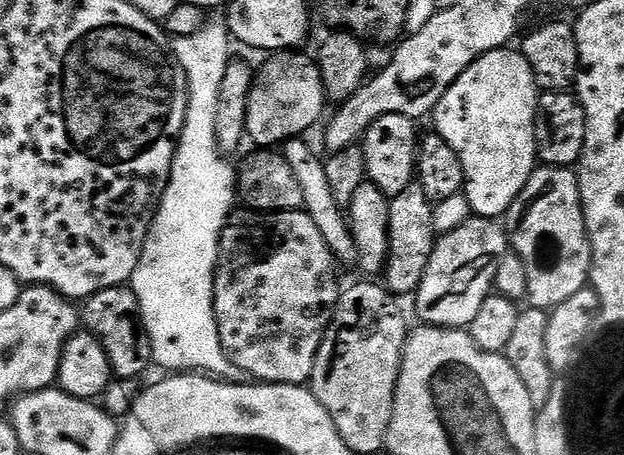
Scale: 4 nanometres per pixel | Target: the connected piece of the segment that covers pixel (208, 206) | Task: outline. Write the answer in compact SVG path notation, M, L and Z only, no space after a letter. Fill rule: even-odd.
M220 20L218 22L207 21L195 34L175 37L171 43L174 56L180 62L186 76L186 90L188 93L186 97L186 117L184 118L182 133L178 135L178 151L174 153L170 181L164 190L162 201L158 204L158 212L154 216L150 233L146 235L146 241L142 247L142 257L138 263L138 269L135 270L132 277L132 287L136 298L140 302L140 314L150 339L150 355L153 363L155 365L159 364L162 368L167 368L165 371L170 374L209 374L214 378L226 378L229 377L226 375L232 372L231 362L222 350L220 334L216 326L216 314L214 313L214 271L218 269L218 245L222 242L222 231L231 219L230 211L234 208L234 200L236 204L236 168L235 165L232 166L226 161L229 159L223 153L219 152L218 143L216 142L216 106L220 102L220 82L224 82L225 71L228 62L232 58L230 44L232 45L232 37L229 29Z

